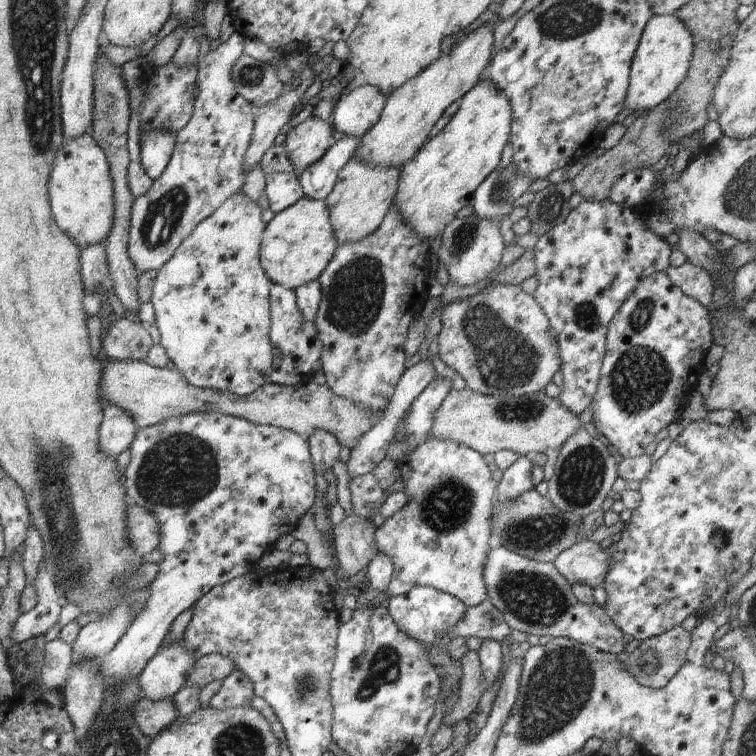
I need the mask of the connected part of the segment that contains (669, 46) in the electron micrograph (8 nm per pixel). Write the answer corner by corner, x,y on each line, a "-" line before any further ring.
654,15
646,23
632,59
624,104
634,112
653,109
665,101
686,78
694,52
694,41
686,25
674,15

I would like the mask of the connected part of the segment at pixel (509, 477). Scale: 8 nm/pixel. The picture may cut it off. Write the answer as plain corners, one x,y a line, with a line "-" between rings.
520,456
514,464
511,464
497,483
496,502
511,501
521,497
526,491
534,491
532,467
531,456

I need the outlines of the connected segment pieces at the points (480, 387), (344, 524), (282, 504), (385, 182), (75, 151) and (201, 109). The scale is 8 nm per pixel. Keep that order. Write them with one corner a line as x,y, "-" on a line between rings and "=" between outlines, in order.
492,283
477,295
451,302
441,312
441,323
438,354
442,362
458,372
467,387
478,394
519,397
545,392
552,376
560,370
562,359
555,330
538,301
520,285
=
354,514
334,526
332,537
340,561
337,569
344,579
364,570
378,554
375,543
376,529
369,519
=
192,413
178,418
173,418
159,425
142,427
135,432
134,440
129,446
131,459
123,474
123,487
130,501
147,508
160,524
160,544
159,550
163,555
160,562
160,572
156,579
149,584
149,599
144,604
142,610
134,618
132,624
127,628
124,636
119,638
116,646
100,662
100,672
104,686
110,687
114,682
122,683
137,678
161,648
170,626
184,610
192,608
211,588
216,585
226,584
228,581
242,577
250,572
258,573
258,561
263,554
269,553
274,549
276,540
282,534
291,534
292,530
298,526
299,520
310,510
313,509
314,498
316,495
316,483
314,480
315,472
309,451
309,446
303,437
289,430
272,428
270,425
255,425
249,420
233,416
224,416
220,413
=
354,158
340,169
332,192
324,200
338,246
361,241
380,226
393,204
400,175
401,169
396,167
371,167
=
88,133
64,140
54,157
48,181
49,201
56,224
80,248
104,244
114,218
113,180
105,152
=
235,32
227,42
213,45
206,56
200,57
198,65
196,62
200,92
194,101
192,116
188,124
176,133
172,158
164,172
153,180
146,194
135,198
132,203
127,249
138,274
162,268
200,222
208,218
230,196
242,190
248,174
243,170
243,158
252,138
255,116
252,114
252,104
236,92
231,72
234,63
243,54
245,39
243,34

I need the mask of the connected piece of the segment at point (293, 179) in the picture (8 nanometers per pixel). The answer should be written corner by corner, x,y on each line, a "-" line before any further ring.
272,173
266,178
265,194
268,196
269,208
278,214
298,200
304,198
298,176
294,173

